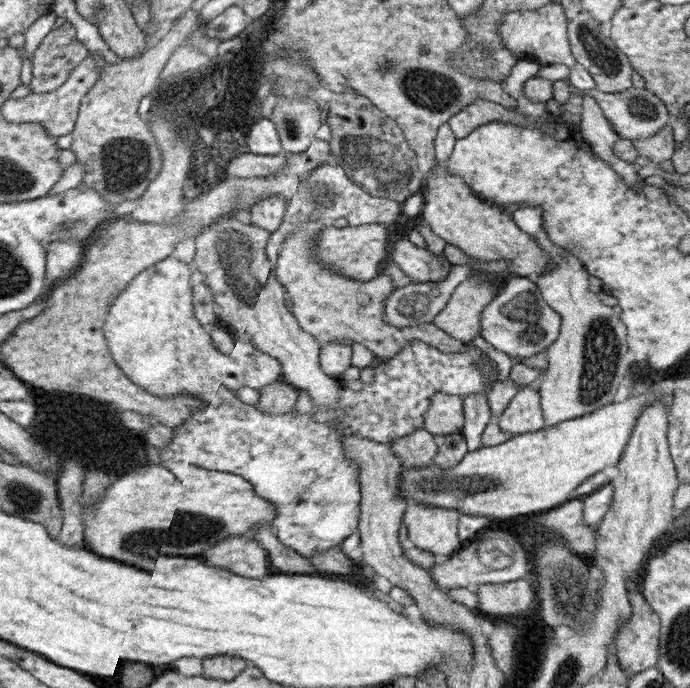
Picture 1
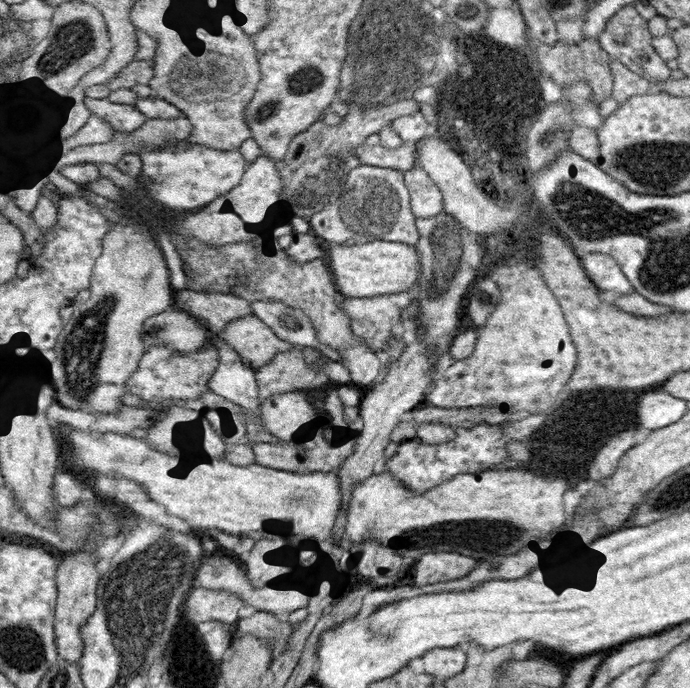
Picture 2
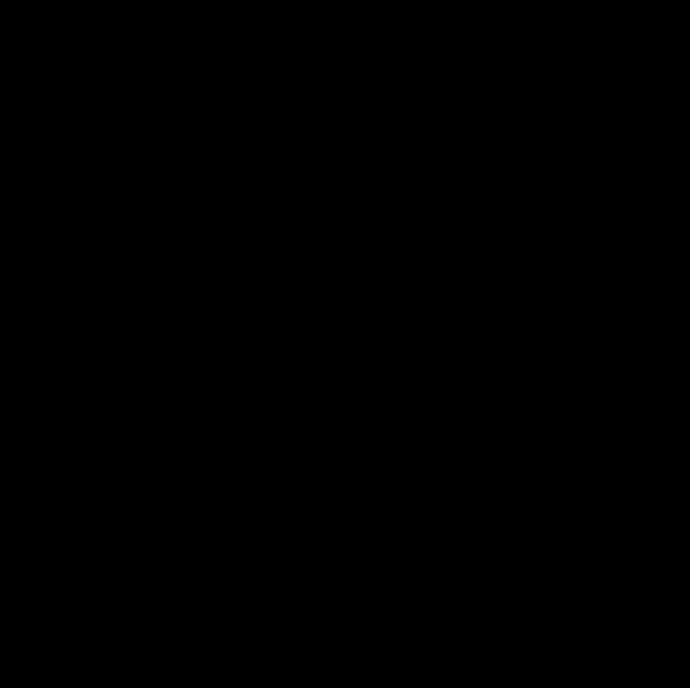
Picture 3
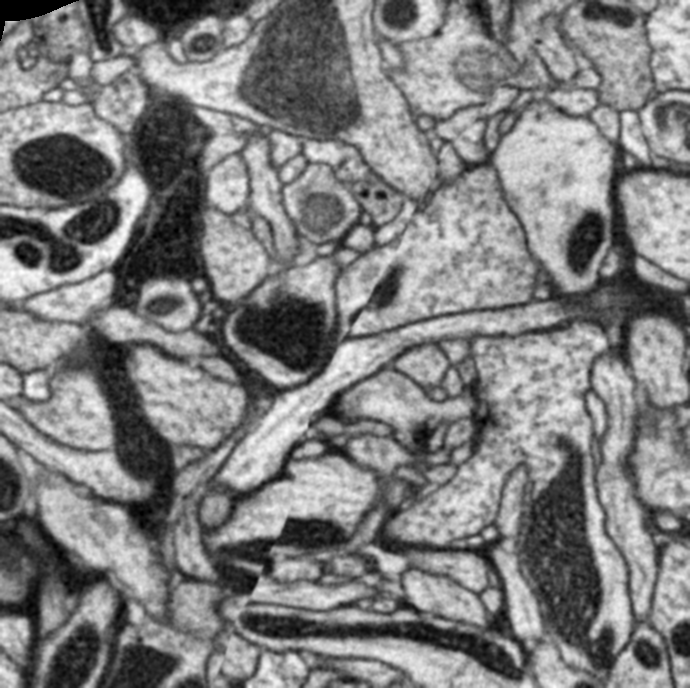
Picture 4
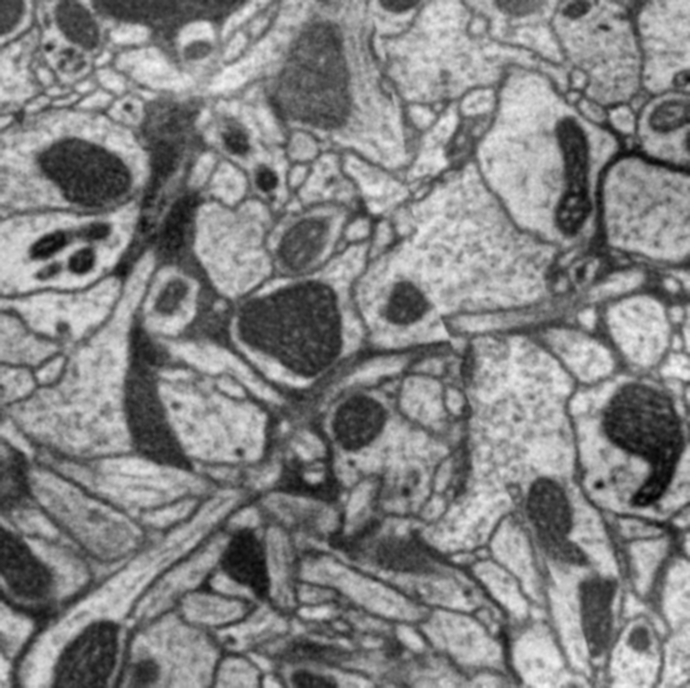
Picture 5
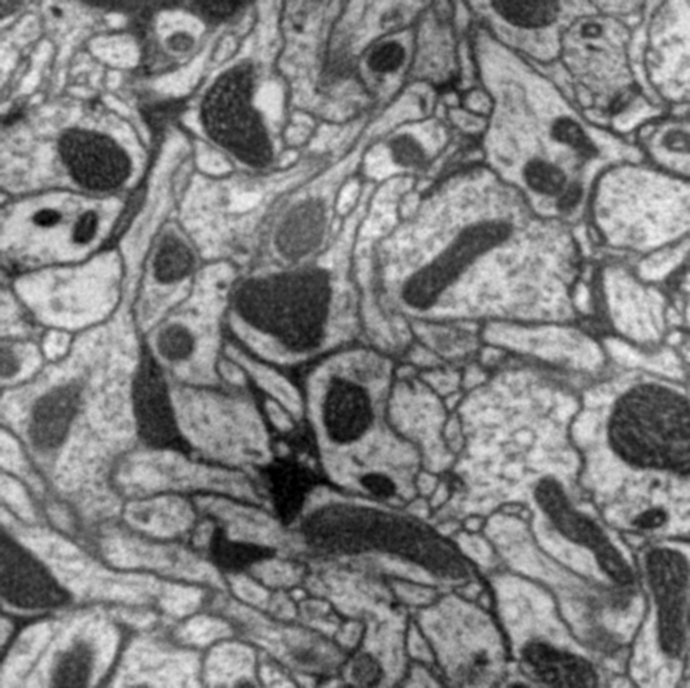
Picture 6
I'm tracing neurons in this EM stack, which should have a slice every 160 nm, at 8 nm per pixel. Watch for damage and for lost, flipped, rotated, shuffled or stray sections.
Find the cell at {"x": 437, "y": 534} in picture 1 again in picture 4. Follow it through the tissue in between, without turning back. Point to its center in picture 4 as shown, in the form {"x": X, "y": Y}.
{"x": 437, "y": 594}

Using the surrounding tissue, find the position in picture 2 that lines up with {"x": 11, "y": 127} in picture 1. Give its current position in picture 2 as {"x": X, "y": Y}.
{"x": 674, "y": 107}

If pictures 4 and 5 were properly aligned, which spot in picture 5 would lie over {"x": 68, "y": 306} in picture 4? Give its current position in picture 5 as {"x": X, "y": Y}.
{"x": 77, "y": 308}

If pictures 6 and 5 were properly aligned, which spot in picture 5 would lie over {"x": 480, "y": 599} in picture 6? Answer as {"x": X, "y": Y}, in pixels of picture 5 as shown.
{"x": 488, "y": 624}

